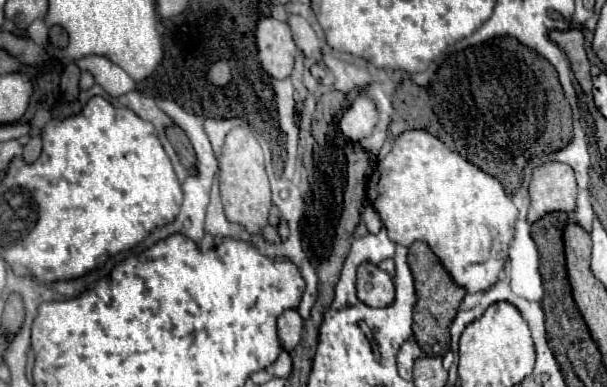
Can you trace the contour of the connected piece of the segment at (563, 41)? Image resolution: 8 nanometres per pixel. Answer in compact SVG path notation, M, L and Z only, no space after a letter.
M567 29L567 31L553 31L551 39L567 53L571 69L575 73L575 79L579 81L583 93L591 97L591 75L589 75L589 61L583 45L583 33L579 29Z

